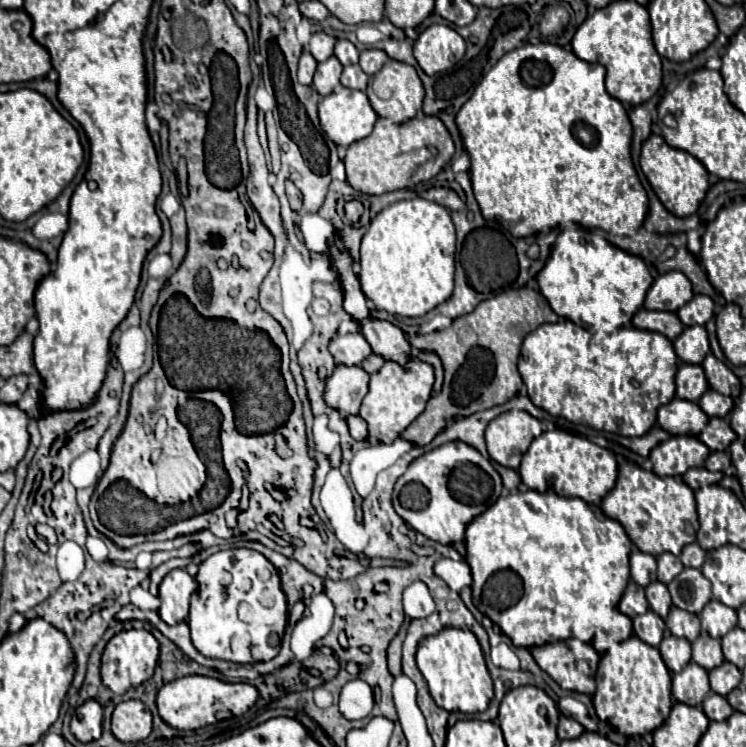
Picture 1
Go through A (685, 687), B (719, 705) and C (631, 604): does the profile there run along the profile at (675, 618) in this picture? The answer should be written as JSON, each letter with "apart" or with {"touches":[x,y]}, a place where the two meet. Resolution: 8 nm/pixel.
{"A":"apart","B":"apart","C":"apart"}

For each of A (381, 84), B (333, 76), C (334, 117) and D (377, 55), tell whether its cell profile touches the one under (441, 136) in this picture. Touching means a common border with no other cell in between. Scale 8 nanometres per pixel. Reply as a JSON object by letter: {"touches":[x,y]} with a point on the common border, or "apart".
{"A":{"touches":[399,122]},"B":"apart","C":{"touches":[364,136]},"D":"apart"}

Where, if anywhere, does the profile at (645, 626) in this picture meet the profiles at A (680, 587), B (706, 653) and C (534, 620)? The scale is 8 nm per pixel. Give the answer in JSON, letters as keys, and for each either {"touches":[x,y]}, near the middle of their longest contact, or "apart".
{"A":"apart","B":"apart","C":{"touches":[632,626]}}

